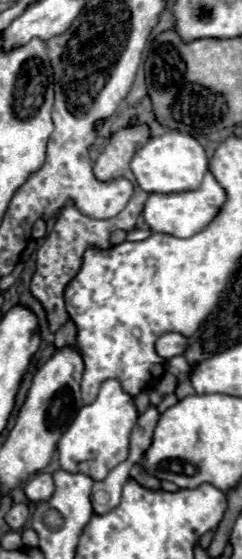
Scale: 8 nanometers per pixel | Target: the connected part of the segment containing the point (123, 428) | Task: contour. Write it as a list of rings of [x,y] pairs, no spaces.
[[[108,379],[102,383],[100,393],[92,405],[84,405],[74,417],[72,425],[58,441],[58,461],[64,471],[70,473],[86,473],[94,481],[104,479],[116,465],[126,461],[130,431],[138,421],[138,413],[134,401],[118,381]]]

